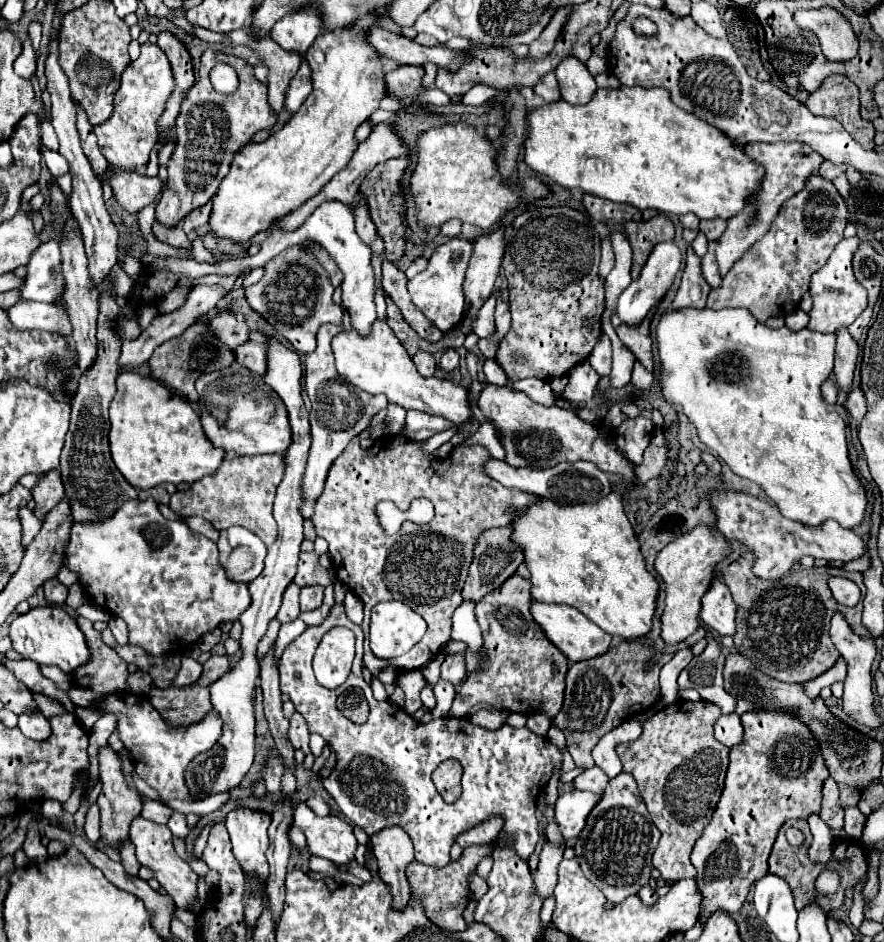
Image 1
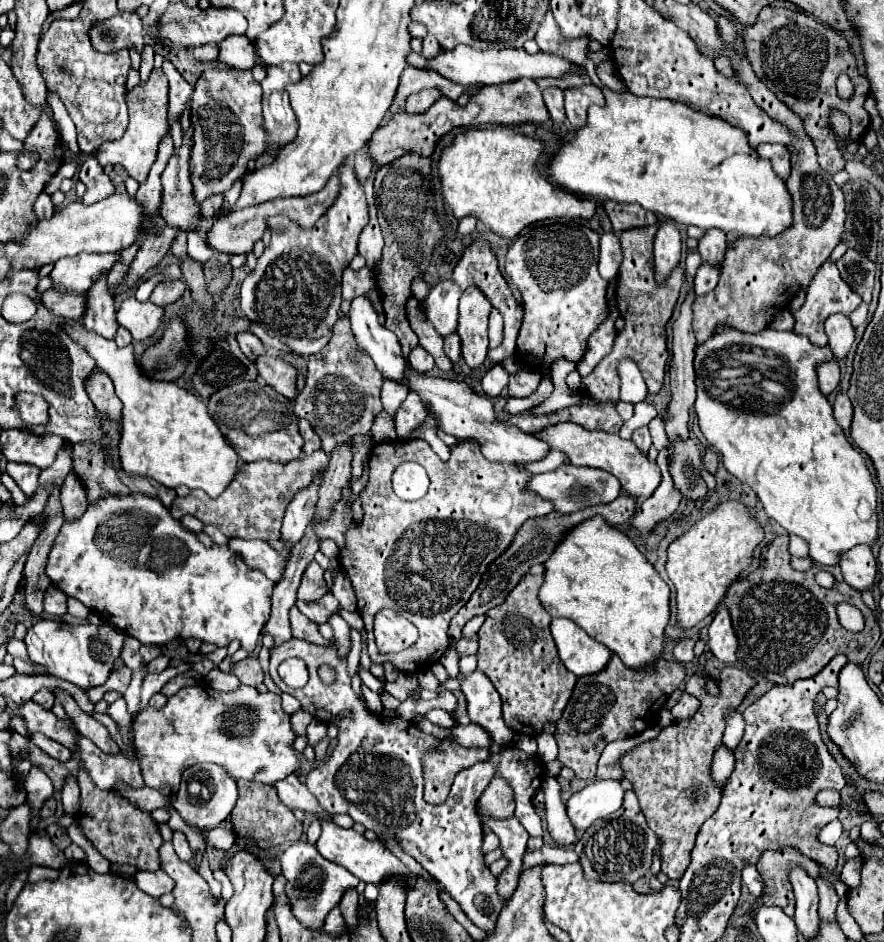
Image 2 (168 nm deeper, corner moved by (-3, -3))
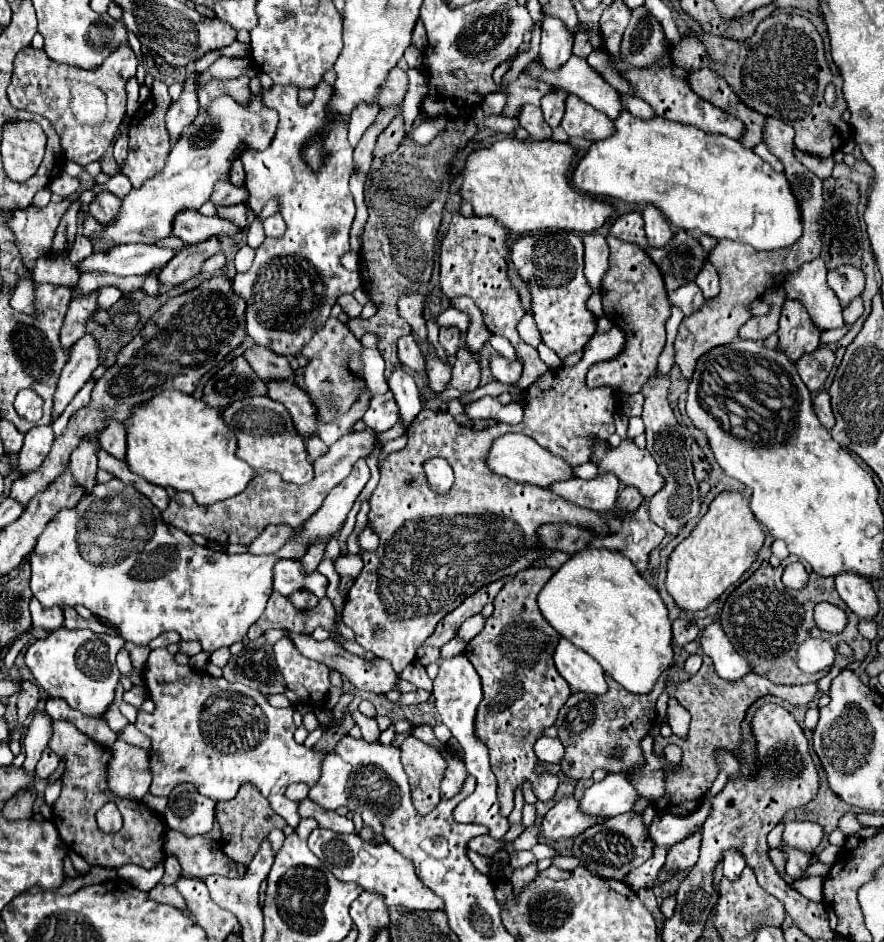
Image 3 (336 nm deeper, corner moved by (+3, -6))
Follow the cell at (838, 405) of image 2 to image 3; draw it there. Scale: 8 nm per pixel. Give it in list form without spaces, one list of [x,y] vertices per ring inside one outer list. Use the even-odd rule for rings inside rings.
[[[822,391],[822,393],[818,393],[814,397],[814,411],[816,411],[820,423],[826,429],[834,427],[834,415],[832,415],[832,407],[830,407],[830,395],[826,391]]]

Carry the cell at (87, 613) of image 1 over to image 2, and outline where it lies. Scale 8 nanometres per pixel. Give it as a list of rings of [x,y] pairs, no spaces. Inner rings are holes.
[[[68,598],[68,614],[76,616],[76,618],[86,618],[88,612],[90,612],[90,610],[88,610],[82,602],[78,602],[76,598]]]

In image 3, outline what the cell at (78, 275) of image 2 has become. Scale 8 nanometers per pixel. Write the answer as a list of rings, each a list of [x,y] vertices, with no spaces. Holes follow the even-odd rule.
[[[116,245],[110,251],[98,251],[82,259],[76,267],[80,275],[84,273],[112,273],[120,277],[142,275],[150,269],[162,267],[172,259],[174,251],[156,245]]]

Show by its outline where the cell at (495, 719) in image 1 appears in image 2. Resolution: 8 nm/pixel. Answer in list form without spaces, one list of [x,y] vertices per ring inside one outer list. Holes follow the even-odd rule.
[[[470,724],[468,726],[456,726],[452,730],[452,740],[464,748],[478,748],[478,746],[490,748],[488,734],[484,734],[484,730],[480,730],[478,726],[470,726]]]

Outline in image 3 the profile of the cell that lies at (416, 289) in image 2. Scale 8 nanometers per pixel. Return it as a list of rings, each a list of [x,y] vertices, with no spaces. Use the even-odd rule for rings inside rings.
[[[430,319],[427,321],[427,330],[428,330],[428,341],[432,343],[432,345],[434,345],[434,348],[438,353],[438,356],[442,360],[447,361],[446,354],[444,353],[444,350],[442,349],[442,347],[438,342],[439,326],[435,319]]]

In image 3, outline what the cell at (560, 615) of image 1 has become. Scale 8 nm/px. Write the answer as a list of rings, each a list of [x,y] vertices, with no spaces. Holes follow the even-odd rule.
[[[560,637],[556,645],[554,663],[556,663],[558,673],[568,681],[568,685],[574,691],[596,693],[596,695],[606,693],[606,681],[604,681],[602,667],[586,651],[566,641],[566,637]]]

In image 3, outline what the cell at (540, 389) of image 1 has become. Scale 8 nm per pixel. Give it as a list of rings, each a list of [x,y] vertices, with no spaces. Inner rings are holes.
[[[490,357],[490,369],[492,369],[492,375],[500,381],[500,383],[506,383],[506,385],[514,385],[520,381],[522,377],[522,365],[518,363],[512,363],[504,357]]]

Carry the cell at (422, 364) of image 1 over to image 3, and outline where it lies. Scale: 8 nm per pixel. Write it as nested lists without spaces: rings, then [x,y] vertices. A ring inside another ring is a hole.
[[[412,335],[398,339],[398,359],[410,371],[424,371],[424,359],[422,359],[420,347],[416,345]]]

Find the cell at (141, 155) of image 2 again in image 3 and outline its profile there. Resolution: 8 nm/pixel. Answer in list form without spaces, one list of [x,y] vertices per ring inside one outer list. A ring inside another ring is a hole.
[[[154,81],[150,99],[140,105],[140,109],[136,111],[136,115],[132,119],[132,125],[128,131],[128,139],[130,139],[128,157],[120,169],[132,181],[134,187],[144,185],[146,179],[154,177],[154,173],[158,173],[158,169],[162,169],[162,165],[166,165],[166,153],[170,153],[170,137],[164,127],[164,117],[166,117],[168,107],[170,107],[168,87],[162,81]]]

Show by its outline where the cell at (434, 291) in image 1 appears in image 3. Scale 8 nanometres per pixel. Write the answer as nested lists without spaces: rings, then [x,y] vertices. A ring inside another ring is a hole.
[[[448,307],[446,311],[442,311],[436,317],[436,321],[440,327],[458,327],[462,335],[466,335],[466,331],[468,331],[468,315],[454,309],[454,307]]]

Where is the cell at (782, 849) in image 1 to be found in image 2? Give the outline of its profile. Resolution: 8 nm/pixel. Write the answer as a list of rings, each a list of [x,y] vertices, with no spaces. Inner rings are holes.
[[[786,848],[784,852],[764,852],[758,860],[756,868],[764,880],[764,892],[758,902],[750,908],[750,916],[754,918],[758,908],[764,906],[778,906],[782,908],[790,918],[794,916],[794,894],[792,886],[788,882],[788,870],[796,866],[796,862],[804,862],[804,868],[812,868],[812,860],[806,858],[796,848]]]

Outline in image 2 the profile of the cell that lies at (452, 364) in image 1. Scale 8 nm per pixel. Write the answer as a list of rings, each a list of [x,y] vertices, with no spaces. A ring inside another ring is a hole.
[[[450,334],[444,338],[444,352],[452,362],[460,360],[460,336],[458,334]]]

